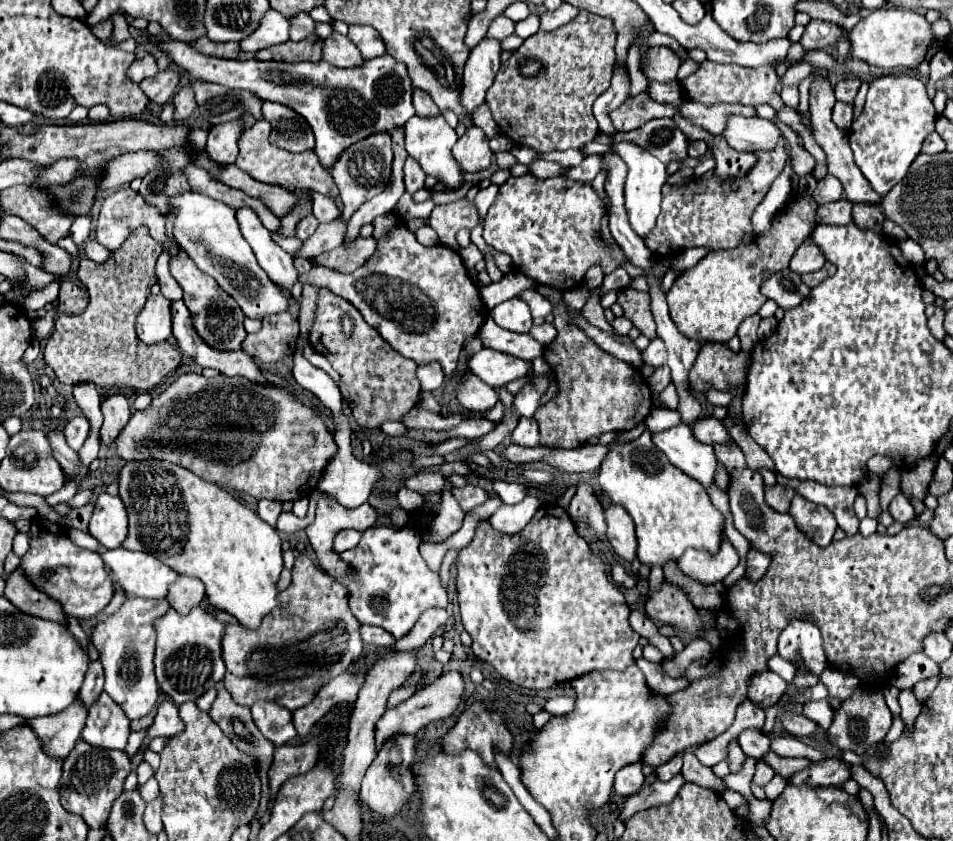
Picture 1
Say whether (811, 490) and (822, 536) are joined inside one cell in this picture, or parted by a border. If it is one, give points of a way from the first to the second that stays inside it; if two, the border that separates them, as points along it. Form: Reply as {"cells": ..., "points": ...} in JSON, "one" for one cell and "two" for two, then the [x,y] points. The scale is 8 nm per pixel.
{"cells":"two","points":[[796,494],[801,495],[807,501],[812,501],[830,509],[836,517],[838,526]]}

